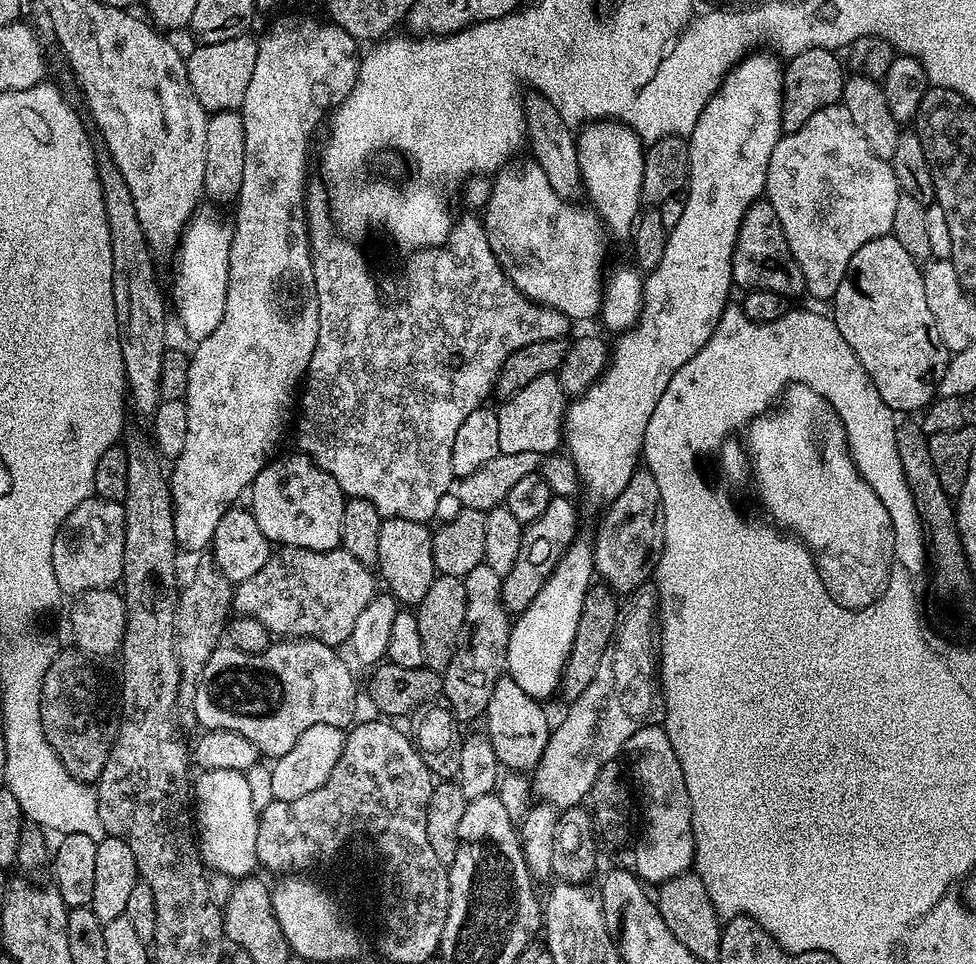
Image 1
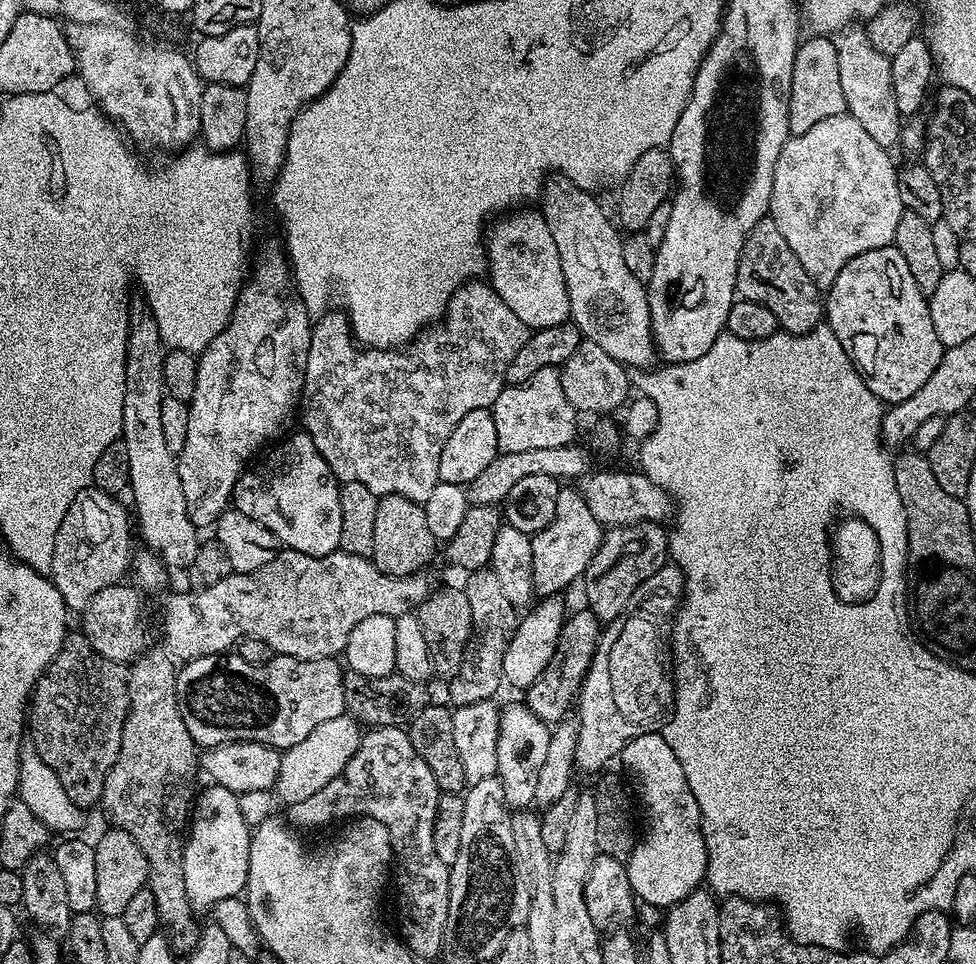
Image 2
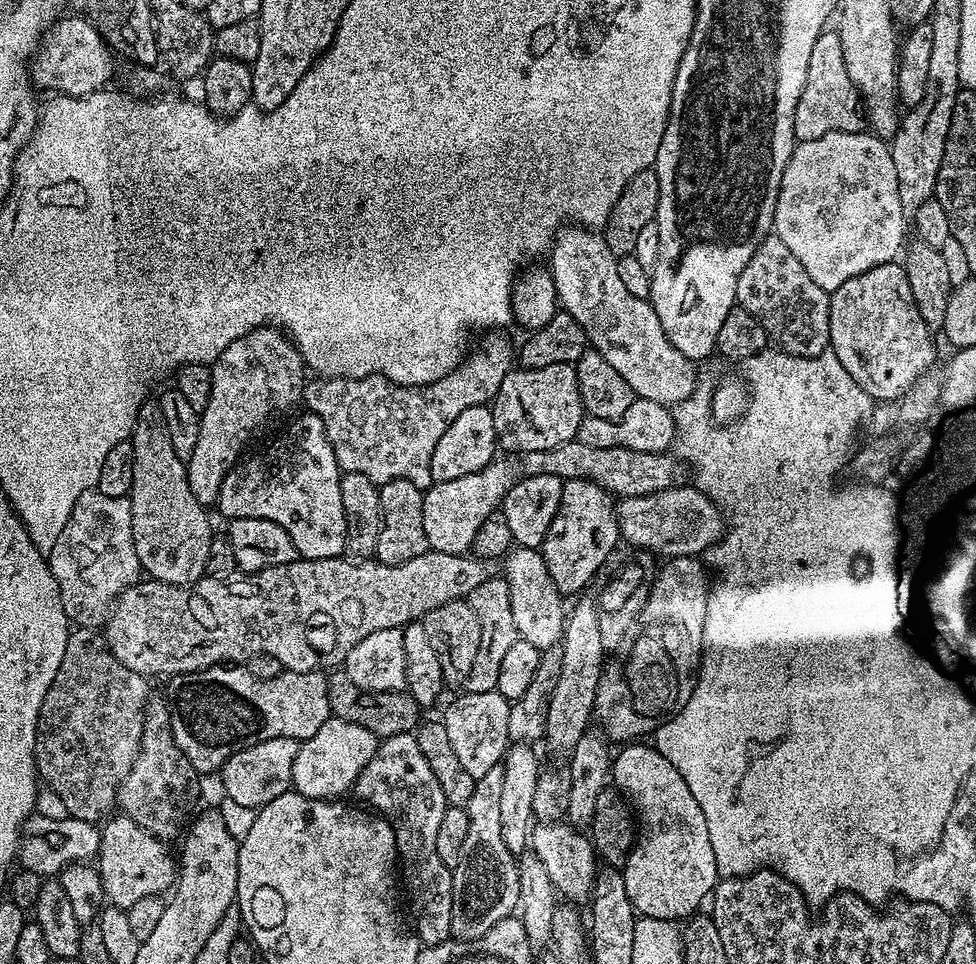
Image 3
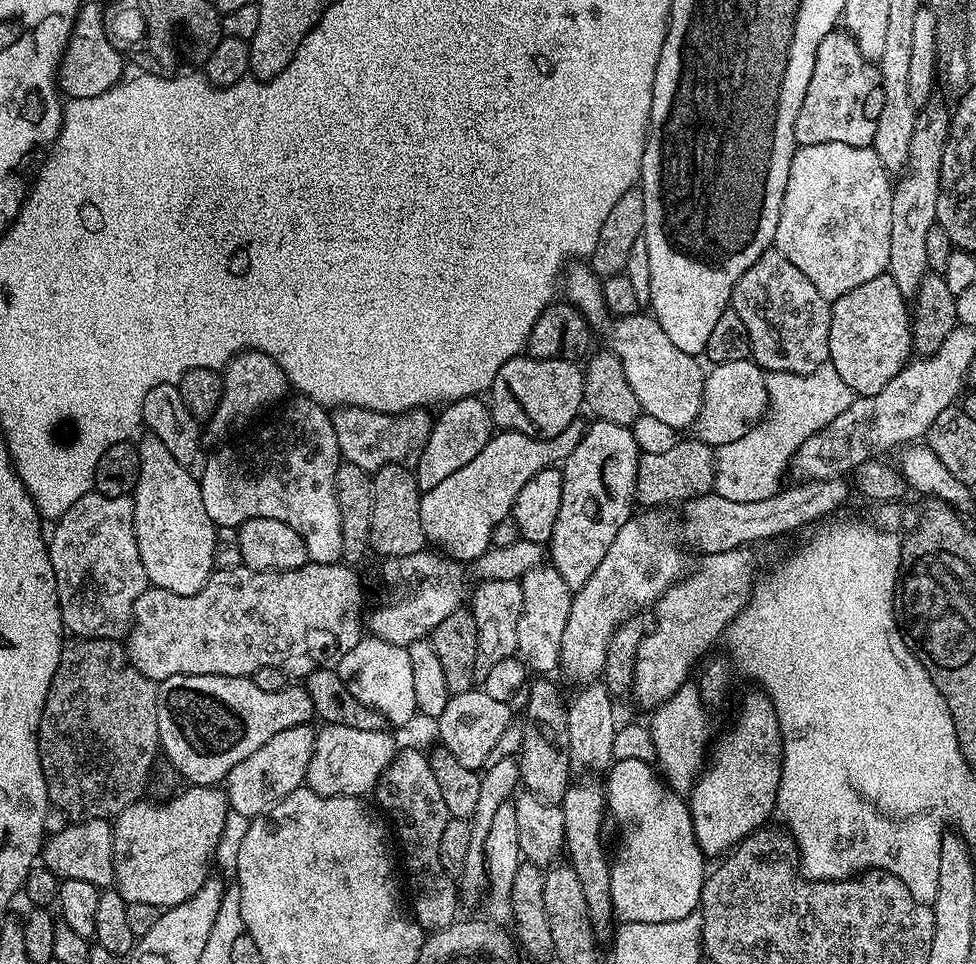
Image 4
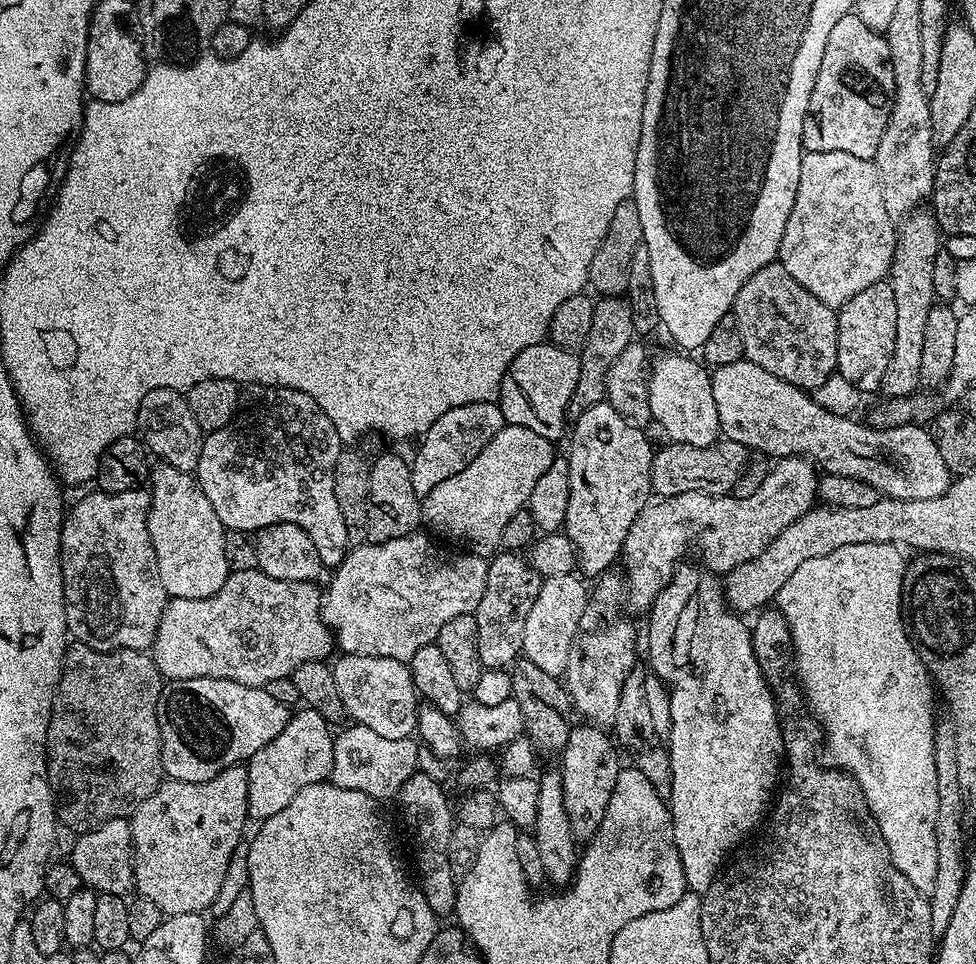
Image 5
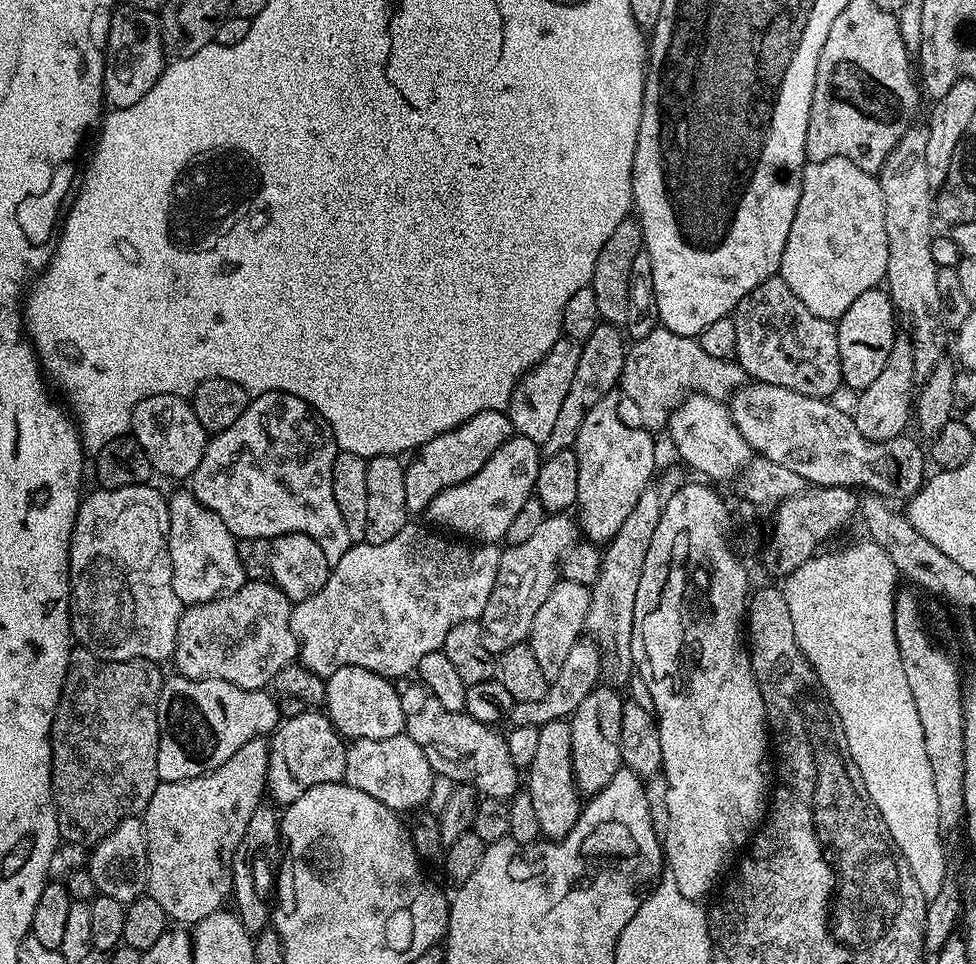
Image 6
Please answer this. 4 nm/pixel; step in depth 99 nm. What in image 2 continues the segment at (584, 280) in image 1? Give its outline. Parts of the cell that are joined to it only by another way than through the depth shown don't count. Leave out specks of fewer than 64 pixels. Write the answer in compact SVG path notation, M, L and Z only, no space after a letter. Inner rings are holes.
M528 210L509 211L507 215L497 219L487 229L486 272L489 277L492 275L490 277L491 286L498 294L498 298L502 298L502 302L506 302L506 306L510 306L510 310L514 310L514 314L522 322L526 322L526 326L530 330L567 324L572 311L564 275L559 268L560 259L558 258L558 246L554 246L554 234L550 234L550 226L546 222L543 211L524 211Z

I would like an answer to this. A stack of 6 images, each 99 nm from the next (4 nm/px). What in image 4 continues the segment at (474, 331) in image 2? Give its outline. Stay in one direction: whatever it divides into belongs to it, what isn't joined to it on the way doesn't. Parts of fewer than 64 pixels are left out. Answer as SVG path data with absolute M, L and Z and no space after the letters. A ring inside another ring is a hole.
M337 407L331 413L334 434L338 438L341 457L362 470L374 473L387 464L411 465L422 454L430 438L433 413L428 410L412 412L372 412L369 408Z

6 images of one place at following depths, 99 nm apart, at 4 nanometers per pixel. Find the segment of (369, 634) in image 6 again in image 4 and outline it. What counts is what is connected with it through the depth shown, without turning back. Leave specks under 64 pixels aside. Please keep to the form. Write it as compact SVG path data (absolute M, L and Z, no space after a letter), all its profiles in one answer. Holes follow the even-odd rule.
M425 550L418 554L393 556L385 559L381 564L384 565L381 566L380 572L384 575L385 582L392 587L393 600L386 601L373 616L371 613L366 620L367 631L378 637L379 640L407 646L413 644L415 640L431 637L432 631L438 626L438 622L450 618L450 614L454 614L465 603L464 572L466 576L466 568L461 561L453 560L451 556L445 556L436 550Z

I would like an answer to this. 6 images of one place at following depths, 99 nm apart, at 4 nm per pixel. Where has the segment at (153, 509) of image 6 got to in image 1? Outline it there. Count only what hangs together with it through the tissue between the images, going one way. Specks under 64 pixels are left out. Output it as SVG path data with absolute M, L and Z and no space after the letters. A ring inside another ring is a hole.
M89 498L83 500L78 506L74 506L74 510L62 522L62 526L58 530L58 534L54 538L54 554L52 555L54 562L54 578L58 578L58 586L61 593L79 594L86 590L94 590L95 588L111 588L121 583L124 575L124 505L115 500L101 500L99 498Z

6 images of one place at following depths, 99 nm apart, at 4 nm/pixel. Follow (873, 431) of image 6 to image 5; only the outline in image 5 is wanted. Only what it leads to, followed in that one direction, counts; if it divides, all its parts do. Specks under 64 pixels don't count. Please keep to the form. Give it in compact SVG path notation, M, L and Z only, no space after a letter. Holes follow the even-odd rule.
M917 210L911 212L909 216L906 216L903 220L899 221L896 229L896 245L894 246L894 254L892 255L892 270L890 273L890 283L894 290L894 303L898 305L896 308L896 329L894 329L894 354L890 358L890 366L886 370L886 374L882 378L879 387L881 393L885 392L883 394L885 397L895 398L898 396L911 396L920 388L918 369L922 367L922 345L924 336L926 335L926 318L930 318L930 310L932 309L933 304L937 303L936 295L934 294L934 258L938 258L940 251L942 251L942 233L940 231L940 225L936 223L936 217L931 211Z

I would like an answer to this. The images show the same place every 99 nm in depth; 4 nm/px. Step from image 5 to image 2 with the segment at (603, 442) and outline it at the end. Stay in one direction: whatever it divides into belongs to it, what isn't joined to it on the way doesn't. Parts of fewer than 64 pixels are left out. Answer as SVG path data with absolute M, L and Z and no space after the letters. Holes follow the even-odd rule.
M572 486L561 487L554 522L532 537L536 596L560 596L563 588L570 587L575 580L577 583L590 566L600 545L601 535L602 525L594 514L590 514L590 506L586 506L580 491Z

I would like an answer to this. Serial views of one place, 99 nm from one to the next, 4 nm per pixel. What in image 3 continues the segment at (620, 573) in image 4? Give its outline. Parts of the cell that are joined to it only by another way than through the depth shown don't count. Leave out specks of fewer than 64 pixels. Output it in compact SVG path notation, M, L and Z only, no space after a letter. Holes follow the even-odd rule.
M591 599L580 600L571 605L564 622L564 635L560 637L559 653L561 672L557 685L549 700L544 744L562 756L571 753L574 746L589 731L596 706L598 682L606 663L606 649L602 646L602 634L598 630L598 616L595 603Z

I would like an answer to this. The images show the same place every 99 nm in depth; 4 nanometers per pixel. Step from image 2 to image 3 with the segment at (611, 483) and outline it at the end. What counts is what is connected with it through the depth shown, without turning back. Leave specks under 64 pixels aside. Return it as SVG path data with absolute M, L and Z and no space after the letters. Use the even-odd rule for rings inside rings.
M677 486L658 490L654 494L642 494L641 496L625 496L615 505L616 521L620 527L623 543L633 544L648 554L655 554L660 558L671 558L674 556L699 557L705 553L713 544L720 541L726 527L725 517L712 499L702 494L695 486Z

